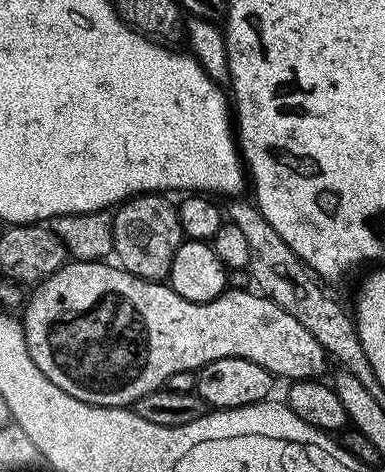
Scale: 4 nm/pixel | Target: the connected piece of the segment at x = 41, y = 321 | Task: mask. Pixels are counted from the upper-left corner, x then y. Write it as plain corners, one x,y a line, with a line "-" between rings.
68,261
64,263
61,269
57,269
57,273
53,273
48,279
43,280
34,288
35,291
31,295
31,300
22,308
21,322
23,332
25,333
25,341
27,342
27,352
29,357
33,357
33,361
37,365
37,369
41,369
41,373
45,373
45,377
49,377
49,381
53,381
53,385
57,385
57,389
65,389
65,393
69,393
69,397
77,397
77,401
85,401
89,405
97,405
98,407
122,407
130,408
141,397
145,397
145,393
153,393
158,391
160,387
167,384
169,377
173,377
173,373
185,373
186,371
198,372
199,368
205,366
209,361
217,361
221,357
241,357
245,361
257,361
257,365
261,365
265,370
271,372
272,376
279,375
286,381
294,381
297,379
319,379
322,371
329,364
329,356
327,351
318,343
317,338
313,337
309,330
305,329
296,318
291,317
280,305
274,303
273,300
267,299
260,293
251,291
234,291
228,289
219,295
213,301
205,301
198,303
197,301
185,301
185,297
181,297
181,293
177,293
166,282
156,281
153,279
142,279
136,275
131,275
124,271
118,265
112,265
110,262
100,261
98,263
80,263
78,261

